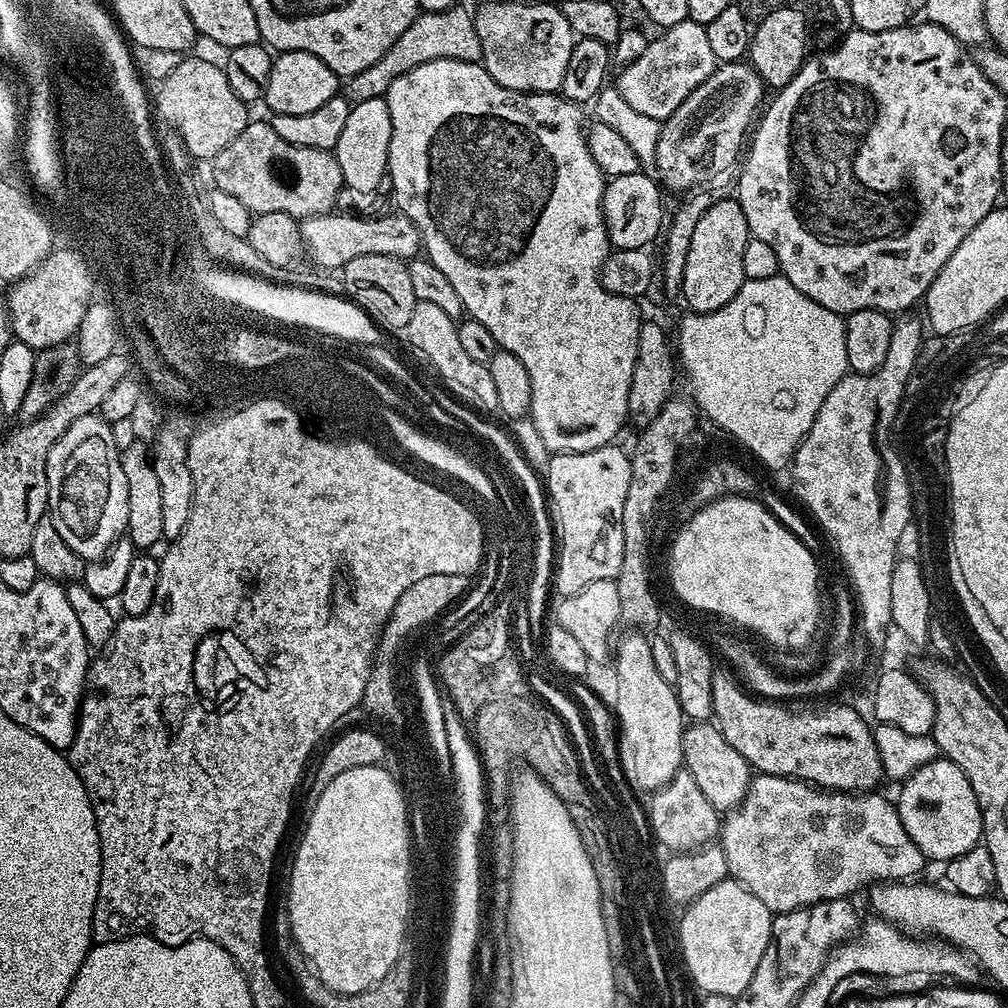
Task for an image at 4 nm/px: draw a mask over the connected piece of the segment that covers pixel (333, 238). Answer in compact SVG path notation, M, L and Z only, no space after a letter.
M392 210L389 216L346 216L350 214L325 214L310 216L299 221L300 241L309 261L313 260L320 270L342 270L354 258L366 254L386 254L396 256L399 260L409 261L419 257L422 252L420 231L410 218Z

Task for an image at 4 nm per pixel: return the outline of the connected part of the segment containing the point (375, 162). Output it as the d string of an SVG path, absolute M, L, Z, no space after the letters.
M385 97L366 98L365 100L355 101L352 104L350 118L346 118L346 127L342 129L342 135L338 138L338 146L334 150L334 155L338 162L338 170L342 170L345 189L348 189L353 194L359 194L359 192L375 193L382 176L388 174L388 155L390 154L391 137L390 106Z

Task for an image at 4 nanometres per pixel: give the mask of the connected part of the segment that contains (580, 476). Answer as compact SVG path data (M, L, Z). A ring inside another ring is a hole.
M613 442L589 452L562 452L551 457L546 475L547 507L555 533L554 592L563 598L578 594L590 582L615 580L622 570L622 502L630 486L630 456Z

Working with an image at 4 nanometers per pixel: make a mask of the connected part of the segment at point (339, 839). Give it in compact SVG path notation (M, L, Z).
M367 764L366 766L354 766L354 770L346 770L342 774L338 774L334 778L334 782L330 782L330 786L326 786L326 790L322 790L320 797L311 805L312 813L308 816L308 825L304 828L304 837L300 840L300 845L296 848L296 857L292 860L292 877L288 880L288 905L286 911L288 921L292 927L292 937L296 939L296 947L299 955L303 956L305 961L314 969L321 982L328 987L331 992L338 992L341 996L349 996L350 994L358 994L367 988L375 986L372 980L380 977L380 972L388 969L388 964L394 963L396 957L396 948L400 948L400 939L402 939L402 930L404 928L404 900L408 900L408 836L404 836L404 804L400 804L400 792L396 792L396 784L393 780L388 780L386 770L379 764Z

